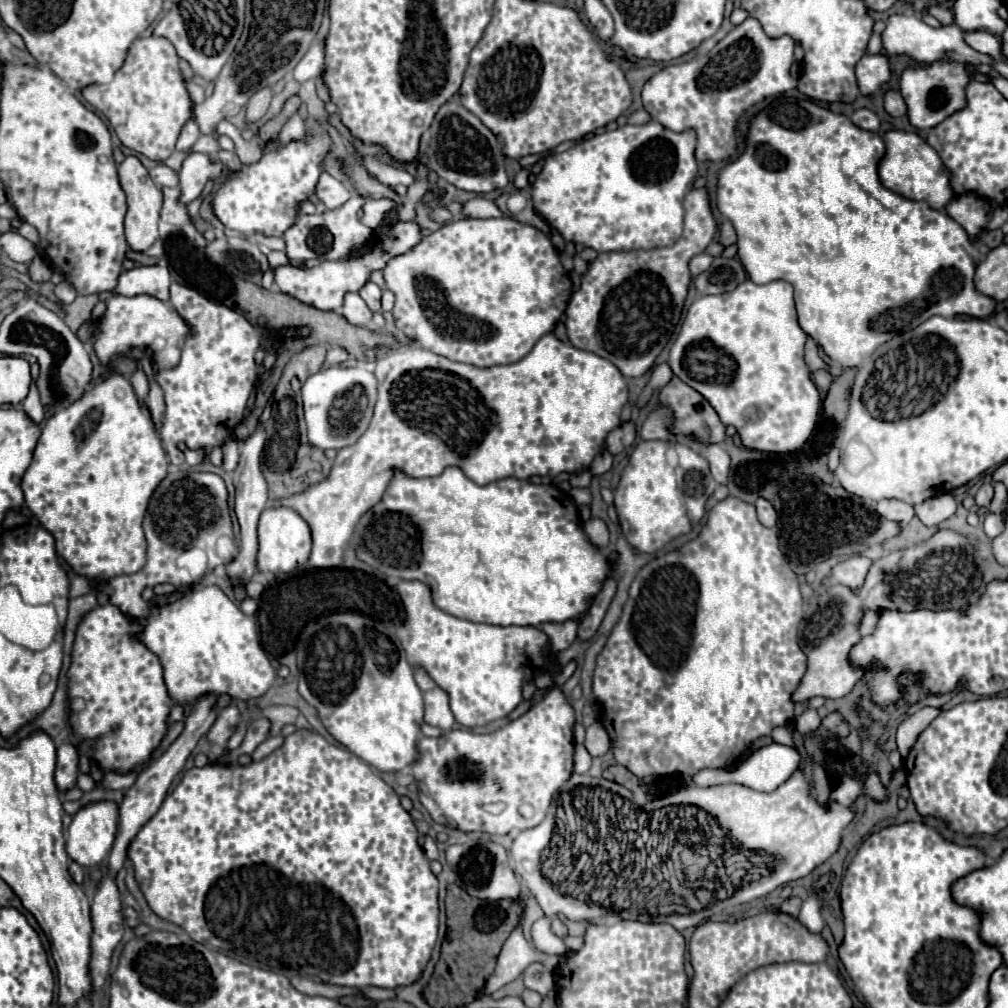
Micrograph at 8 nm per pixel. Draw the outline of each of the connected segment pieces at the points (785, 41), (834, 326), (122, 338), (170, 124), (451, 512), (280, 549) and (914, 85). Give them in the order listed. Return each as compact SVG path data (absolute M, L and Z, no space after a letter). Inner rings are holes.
M748 17L706 55L668 65L652 75L642 89L642 103L652 119L666 129L676 133L692 129L696 133L694 155L698 161L726 161L736 153L736 131L742 113L768 97L796 87L796 79L790 75L792 61L794 39L788 35L772 39L756 19Z
M780 97L772 103L768 103L752 121L748 143L744 153L728 163L718 177L718 209L724 217L728 217L734 223L734 229L738 233L738 257L742 265L746 267L750 279L754 283L770 283L774 279L784 279L792 283L794 287L794 301L796 301L796 313L798 323L802 331L812 337L824 353L840 363L844 369L856 369L866 357L870 357L882 343L890 341L896 333L910 331L924 323L932 315L942 317L954 317L954 315L970 315L970 317L990 317L996 311L996 299L980 293L974 285L974 271L976 263L982 261L982 255L978 249L970 243L970 237L966 235L964 227L956 223L948 213L934 211L922 201L910 201L886 187L878 181L878 163L886 155L886 145L878 133L862 131L856 127L846 115L832 113L830 109L824 109L816 105L810 99L794 99L794 97Z
M114 295L112 299L106 301L106 305L108 305L106 313L98 321L98 327L100 327L102 333L98 337L94 337L96 355L104 365L108 365L114 355L128 353L130 347L138 347L138 349L152 347L156 337L166 339L166 345L162 349L154 351L156 363L160 367L178 365L178 355L180 355L178 341L188 335L188 327L186 327L186 323L182 323L182 319L164 301L158 301L158 299L150 297L150 295L136 295L136 297Z
M140 37L132 43L132 49L126 57L126 63L116 71L116 77L112 83L106 85L90 85L88 89L82 91L84 99L100 113L106 115L106 119L110 121L112 129L116 131L118 139L122 141L124 147L142 153L144 157L162 163L164 159L168 159L174 151L176 139L180 135L182 125L190 119L192 115L192 101L190 95L186 91L186 81L180 73L178 67L178 55L174 51L174 45L164 39L164 37Z
M448 467L442 475L426 477L426 479L410 479L402 473L396 473L390 487L386 489L386 495L382 497L382 501L376 507L372 507L360 519L360 523L354 531L352 545L356 547L356 555L364 563L376 567L378 571L382 571L386 575L392 575L392 577L398 577L398 579L416 579L416 581L426 583L432 589L434 603L438 603L438 607L442 607L444 611L450 611L452 615L458 615L460 619L470 619L474 623L500 625L500 627L506 627L506 625L522 625L522 627L542 625L546 621L562 623L562 621L568 621L568 619L580 621L588 613L596 593L602 591L604 581L614 575L614 563L608 559L606 551L596 547L586 537L586 533L582 529L578 505L574 503L574 499L570 495L566 495L564 491L560 491L552 485L542 485L542 483L534 485L530 481L522 481L522 479L514 479L514 477L506 477L506 479L500 479L496 483L480 487L480 485L472 483L458 467Z
M270 507L262 511L260 523L258 523L258 569L270 571L270 573L290 573L298 567L302 567L310 559L312 551L312 533L308 523L290 507Z
M940 59L930 65L916 63L916 69L904 69L900 77L900 95L908 107L908 119L916 129L932 129L946 117L966 107L966 87L976 73L976 65L954 59Z

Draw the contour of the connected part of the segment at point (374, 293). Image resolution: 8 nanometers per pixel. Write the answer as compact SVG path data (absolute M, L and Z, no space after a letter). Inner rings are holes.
M368 281L362 289L360 289L360 297L366 301L366 305L372 309L372 311L380 311L380 287L372 281Z

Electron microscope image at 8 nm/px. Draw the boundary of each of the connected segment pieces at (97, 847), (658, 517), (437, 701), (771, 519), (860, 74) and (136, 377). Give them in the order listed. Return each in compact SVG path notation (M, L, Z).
M114 801L88 803L72 817L72 823L68 827L68 837L66 837L66 853L82 867L98 865L110 855L116 833L118 833L118 803Z
M660 439L636 443L630 455L630 461L624 467L618 487L614 491L614 507L616 507L624 537L632 547L636 547L642 553L660 551L672 539L690 533L692 525L700 523L700 519L706 515L706 503L714 495L714 489L716 489L716 481L710 475L708 461L700 453L690 449L686 443L660 441Z
M440 687L424 693L424 707L424 723L440 727L442 731L450 731L454 727L454 715L448 707L448 695Z
M758 499L756 501L756 509L758 509L758 519L762 525L766 527L774 527L776 525L776 511L772 509L772 505L766 499Z
M884 53L876 55L864 55L856 63L856 79L862 95L874 93L880 85L884 85L890 79L890 61Z
M138 367L132 377L130 377L130 383L134 387L134 393L140 397L140 401L144 403L144 397L146 397L146 391L148 391L148 377L144 375L144 371Z

